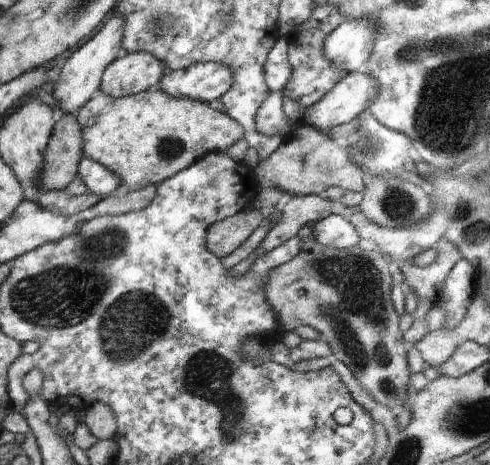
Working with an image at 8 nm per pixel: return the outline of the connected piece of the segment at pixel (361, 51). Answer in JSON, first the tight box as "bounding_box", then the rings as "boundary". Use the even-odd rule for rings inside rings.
{"bounding_box":[323,19,375,74],"boundary":[[[345,19],[342,21],[333,31],[329,32],[329,35],[323,40],[323,55],[336,67],[340,68],[343,74],[354,73],[364,70],[366,62],[369,60],[369,56],[372,54],[375,39],[375,25],[369,19]]]}

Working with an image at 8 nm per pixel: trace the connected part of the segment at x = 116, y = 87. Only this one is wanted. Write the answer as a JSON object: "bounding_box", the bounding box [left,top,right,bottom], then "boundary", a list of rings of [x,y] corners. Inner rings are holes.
{"bounding_box":[101,53,166,98],"boundary":[[[128,53],[110,63],[101,79],[101,92],[114,98],[135,95],[158,84],[166,68],[150,53]]]}

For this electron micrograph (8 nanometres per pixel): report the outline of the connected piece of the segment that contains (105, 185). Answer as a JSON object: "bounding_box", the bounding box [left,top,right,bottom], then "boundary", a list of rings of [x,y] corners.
{"bounding_box":[77,157,122,198],"boundary":[[[84,157],[81,160],[77,174],[84,181],[88,192],[102,198],[122,191],[121,180],[117,173],[91,158]]]}

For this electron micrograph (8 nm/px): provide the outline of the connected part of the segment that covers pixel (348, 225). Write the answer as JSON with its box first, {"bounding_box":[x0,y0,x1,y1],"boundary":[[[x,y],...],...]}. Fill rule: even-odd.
{"bounding_box":[312,215,358,250],"boundary":[[[328,215],[312,225],[313,237],[322,246],[344,250],[358,248],[358,233],[354,225],[342,215]]]}

